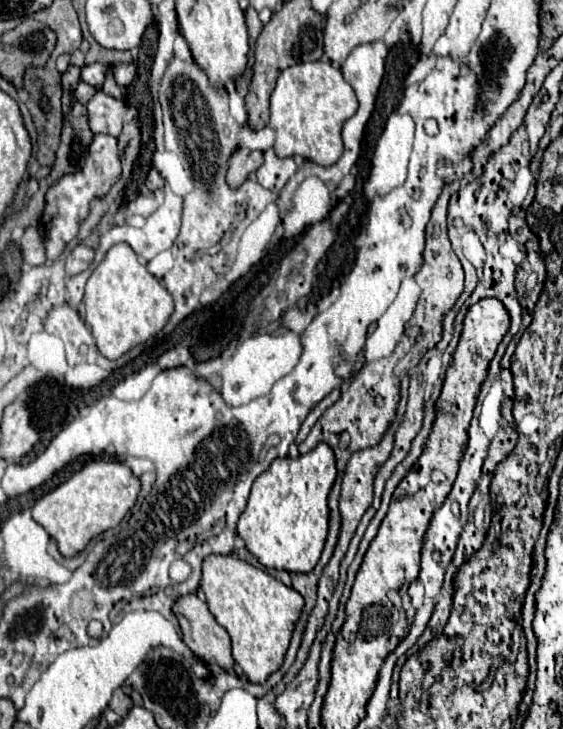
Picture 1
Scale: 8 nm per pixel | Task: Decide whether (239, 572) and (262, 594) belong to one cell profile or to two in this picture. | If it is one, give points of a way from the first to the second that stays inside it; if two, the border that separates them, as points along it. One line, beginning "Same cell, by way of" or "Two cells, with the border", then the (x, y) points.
Same cell, by way of (249, 585)

